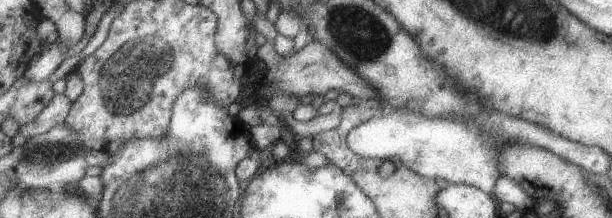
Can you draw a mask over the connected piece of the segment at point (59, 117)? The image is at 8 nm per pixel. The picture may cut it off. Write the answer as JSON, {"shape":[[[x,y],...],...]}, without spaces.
{"shape":[[[66,93],[58,95],[50,106],[41,115],[38,115],[38,118],[35,118],[34,122],[21,125],[18,134],[32,138],[50,132],[58,125],[66,124],[73,106],[73,100]]]}

